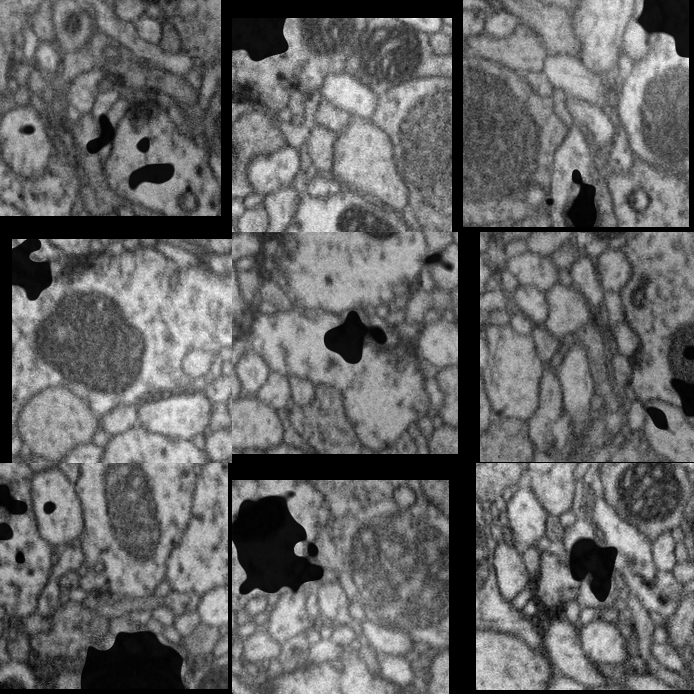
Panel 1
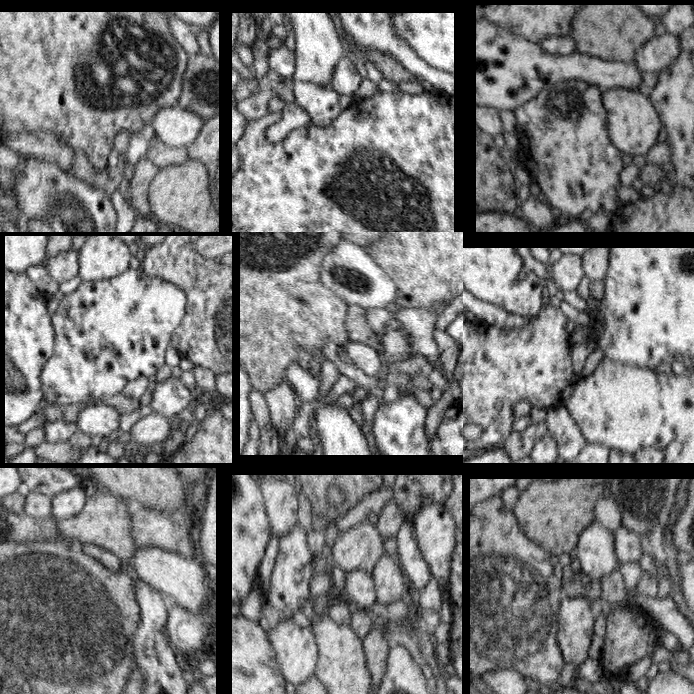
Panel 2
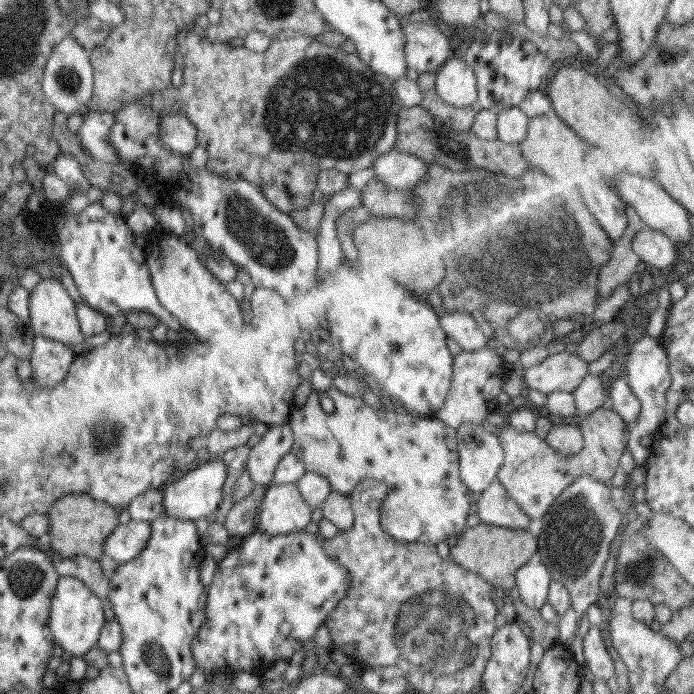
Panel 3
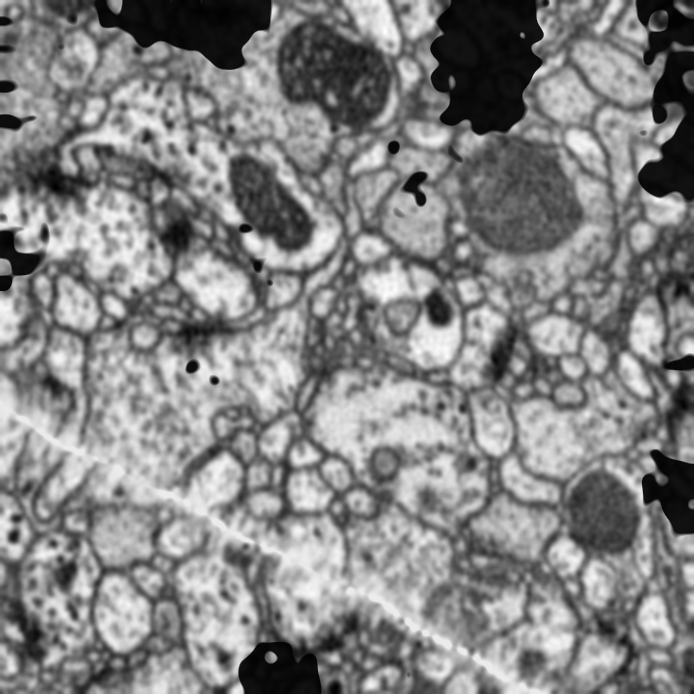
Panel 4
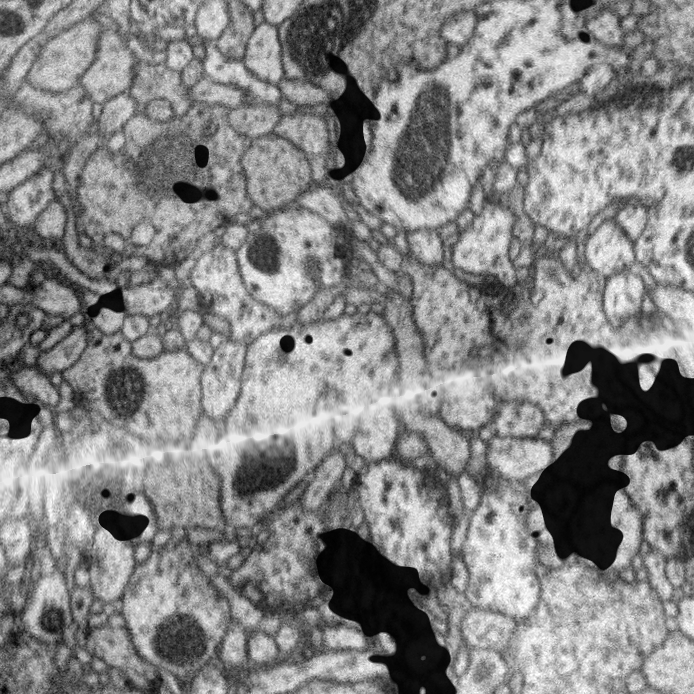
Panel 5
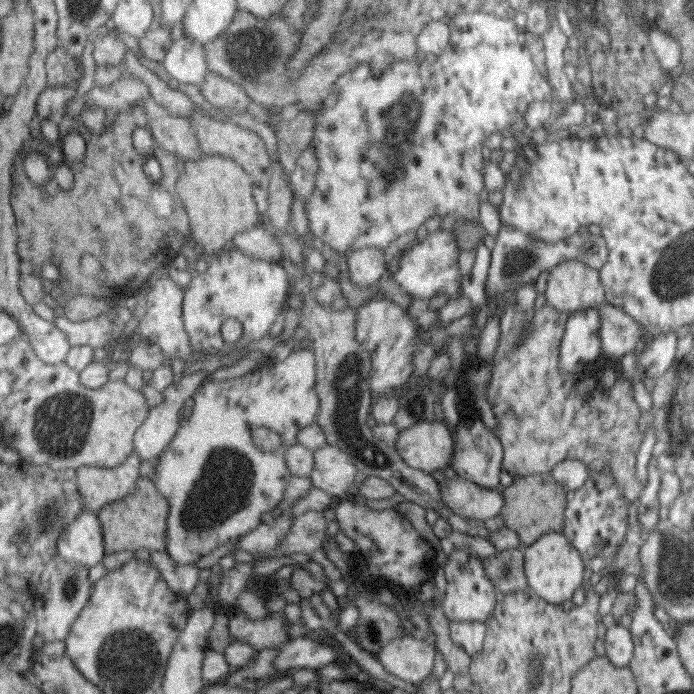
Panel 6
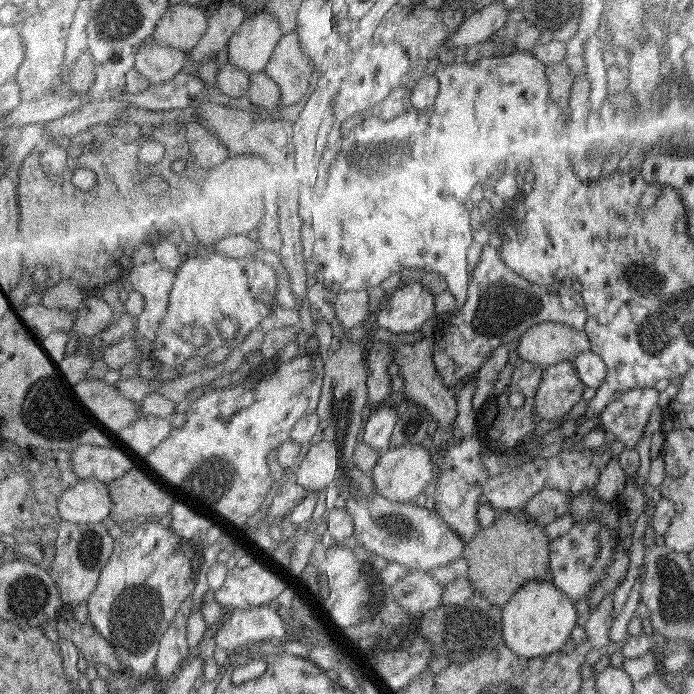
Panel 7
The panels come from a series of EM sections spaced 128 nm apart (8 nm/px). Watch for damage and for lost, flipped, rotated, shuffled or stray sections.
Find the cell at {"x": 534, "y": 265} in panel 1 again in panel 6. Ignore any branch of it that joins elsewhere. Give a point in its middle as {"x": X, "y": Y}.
{"x": 93, "y": 333}

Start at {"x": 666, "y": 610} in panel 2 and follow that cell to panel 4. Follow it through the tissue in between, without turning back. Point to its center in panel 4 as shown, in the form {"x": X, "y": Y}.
{"x": 652, "y": 612}

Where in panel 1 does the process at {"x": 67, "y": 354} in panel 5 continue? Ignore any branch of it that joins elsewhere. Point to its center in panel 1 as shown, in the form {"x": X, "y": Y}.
{"x": 584, "y": 274}

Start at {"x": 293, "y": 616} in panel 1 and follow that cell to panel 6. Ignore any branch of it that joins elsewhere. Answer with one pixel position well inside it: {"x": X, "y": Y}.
{"x": 297, "y": 654}

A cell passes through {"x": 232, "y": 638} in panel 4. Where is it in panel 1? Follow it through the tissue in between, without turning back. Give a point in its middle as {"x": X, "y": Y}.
{"x": 137, "y": 483}

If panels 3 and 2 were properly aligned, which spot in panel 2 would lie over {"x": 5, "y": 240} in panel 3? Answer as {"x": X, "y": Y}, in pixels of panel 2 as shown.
{"x": 302, "y": 415}

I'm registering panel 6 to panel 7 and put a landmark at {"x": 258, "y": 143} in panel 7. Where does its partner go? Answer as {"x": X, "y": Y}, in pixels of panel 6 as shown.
{"x": 217, "y": 140}

